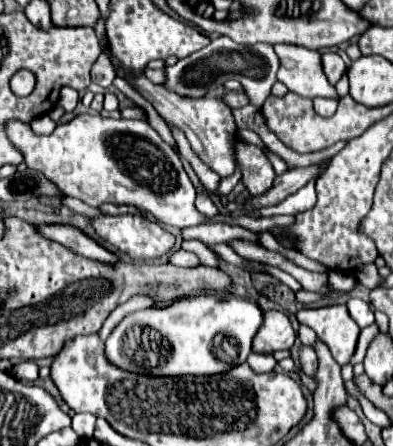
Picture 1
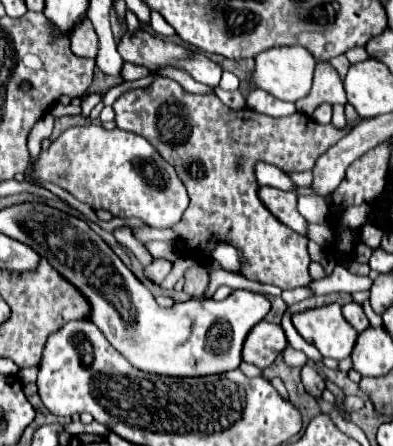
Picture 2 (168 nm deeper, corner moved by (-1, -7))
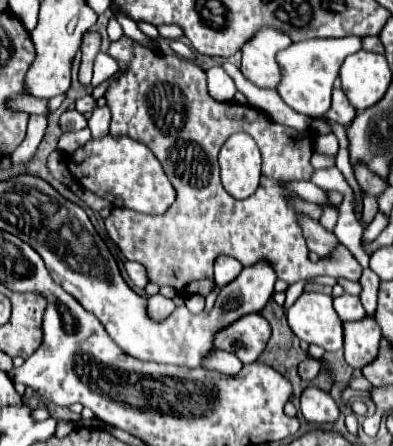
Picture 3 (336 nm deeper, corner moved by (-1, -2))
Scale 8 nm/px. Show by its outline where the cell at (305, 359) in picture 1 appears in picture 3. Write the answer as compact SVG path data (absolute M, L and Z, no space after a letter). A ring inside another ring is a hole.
M309 385L301 395L301 413L309 423L329 423L337 421L339 407L321 387Z

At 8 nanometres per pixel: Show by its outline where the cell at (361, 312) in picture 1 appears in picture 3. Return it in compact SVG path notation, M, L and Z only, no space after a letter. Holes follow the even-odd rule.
M341 295L333 299L333 307L337 311L337 315L341 317L341 321L359 321L365 317L365 309L359 301L359 297L355 295Z

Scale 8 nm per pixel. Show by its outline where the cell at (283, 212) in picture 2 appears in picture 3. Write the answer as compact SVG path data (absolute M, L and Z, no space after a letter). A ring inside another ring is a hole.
M299 213L299 225L301 225L309 251L315 251L319 257L329 255L335 249L335 245L339 243L331 231L327 231L319 221L311 219L309 215Z

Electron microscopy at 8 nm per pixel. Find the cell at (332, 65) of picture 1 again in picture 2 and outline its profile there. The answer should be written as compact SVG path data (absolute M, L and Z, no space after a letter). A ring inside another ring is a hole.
M321 62L317 64L311 92L303 100L297 100L295 104L297 104L299 112L303 112L305 116L311 116L313 110L323 102L343 104L343 106L347 104L343 82L341 82L341 78L337 76L335 68L329 62L327 64L321 64Z

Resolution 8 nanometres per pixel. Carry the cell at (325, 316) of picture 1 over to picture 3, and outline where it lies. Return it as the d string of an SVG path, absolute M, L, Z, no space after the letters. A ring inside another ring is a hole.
M303 291L289 307L287 323L291 331L305 343L339 351L343 347L343 321L333 309L333 297L317 291Z

